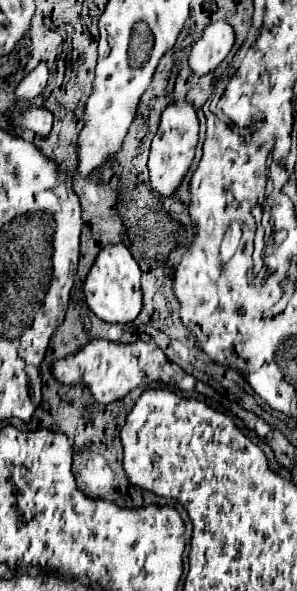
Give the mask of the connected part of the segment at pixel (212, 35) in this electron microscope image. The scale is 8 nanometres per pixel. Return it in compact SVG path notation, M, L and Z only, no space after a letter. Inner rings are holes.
M226 22L210 24L204 30L202 38L194 44L188 64L198 76L206 76L206 74L214 72L226 60L232 46L234 46L232 26Z

